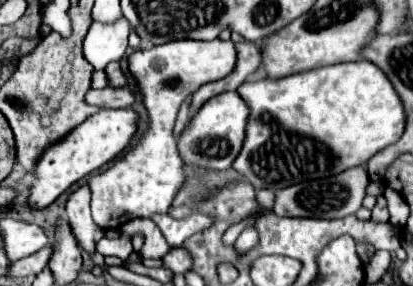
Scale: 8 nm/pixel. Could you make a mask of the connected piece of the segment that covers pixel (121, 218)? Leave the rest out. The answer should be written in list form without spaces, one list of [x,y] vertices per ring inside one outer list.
[[[219,38],[211,42],[175,40],[149,50],[137,50],[129,56],[129,72],[135,78],[147,108],[149,128],[111,168],[89,178],[93,192],[91,214],[99,228],[117,230],[133,218],[151,218],[153,214],[169,210],[175,192],[183,184],[183,162],[175,152],[173,138],[179,106],[203,84],[227,76],[235,68],[235,60],[237,52],[233,42],[223,42]]]

